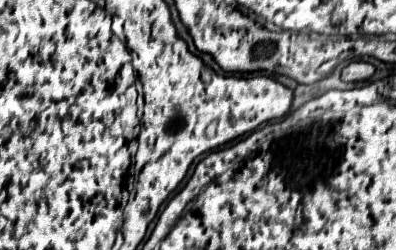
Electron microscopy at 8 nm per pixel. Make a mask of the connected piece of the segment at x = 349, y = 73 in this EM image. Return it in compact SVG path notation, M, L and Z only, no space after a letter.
M350 63L348 67L342 69L342 81L348 81L348 83L356 83L356 81L366 81L374 75L374 67L370 63Z

